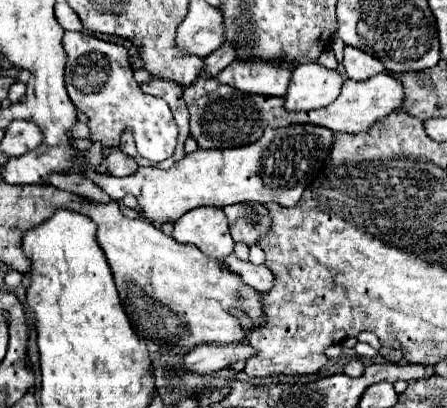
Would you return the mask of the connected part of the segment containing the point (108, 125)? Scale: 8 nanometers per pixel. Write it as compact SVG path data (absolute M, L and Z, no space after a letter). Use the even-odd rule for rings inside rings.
M64 32L62 46L66 50L66 90L78 110L88 116L88 138L100 142L102 148L118 148L122 132L130 130L142 158L162 162L176 148L178 128L164 100L144 94L132 76L128 52L124 46L98 40L84 32Z

